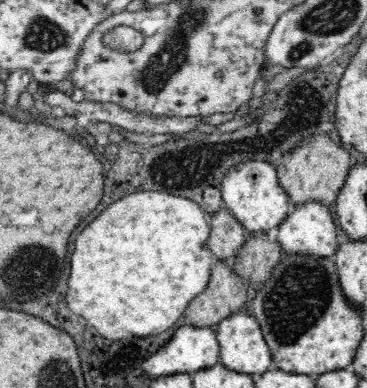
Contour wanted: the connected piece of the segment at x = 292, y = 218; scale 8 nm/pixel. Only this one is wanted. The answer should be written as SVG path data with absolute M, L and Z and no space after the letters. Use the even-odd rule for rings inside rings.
M312 200L306 204L296 204L294 212L288 213L284 222L278 226L277 241L284 252L321 256L322 258L334 256L339 243L336 237L336 222L334 222L328 208L328 205L322 204L319 200Z

